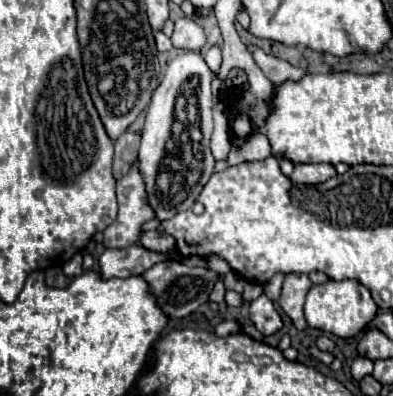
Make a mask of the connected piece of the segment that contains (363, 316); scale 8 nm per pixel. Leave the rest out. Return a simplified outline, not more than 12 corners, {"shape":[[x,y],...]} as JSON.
{"shape":[[328,280],[306,294],[318,330],[362,330],[376,302],[358,280]]}

